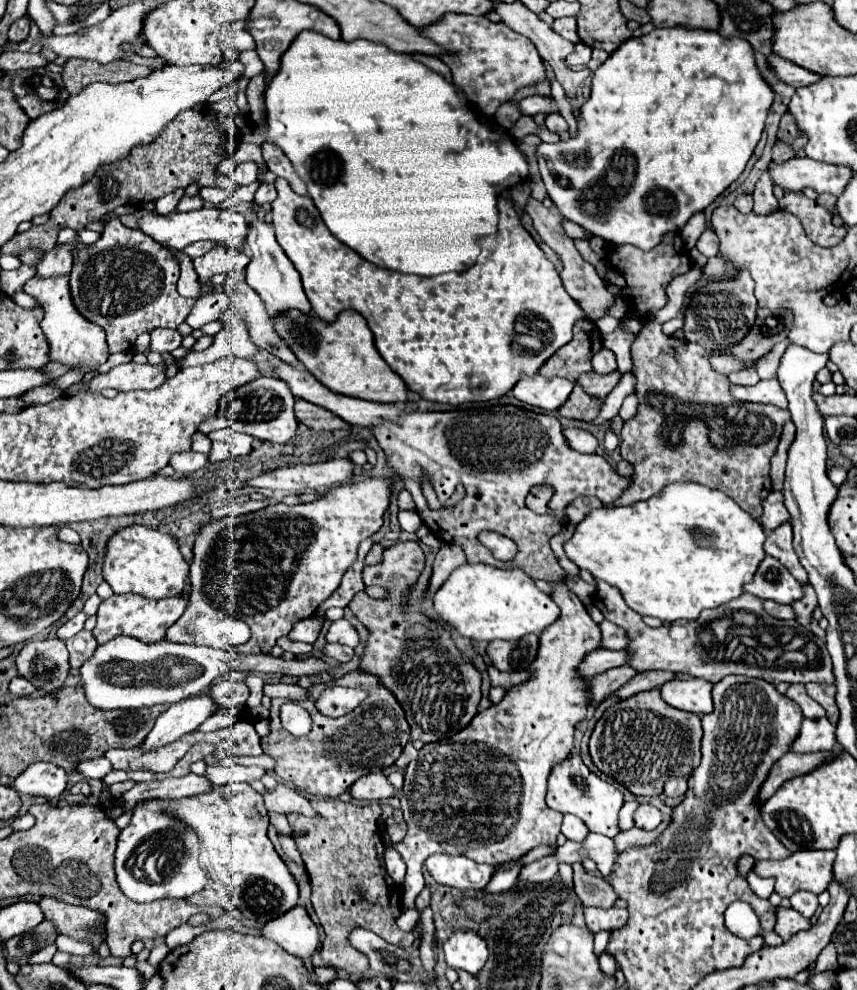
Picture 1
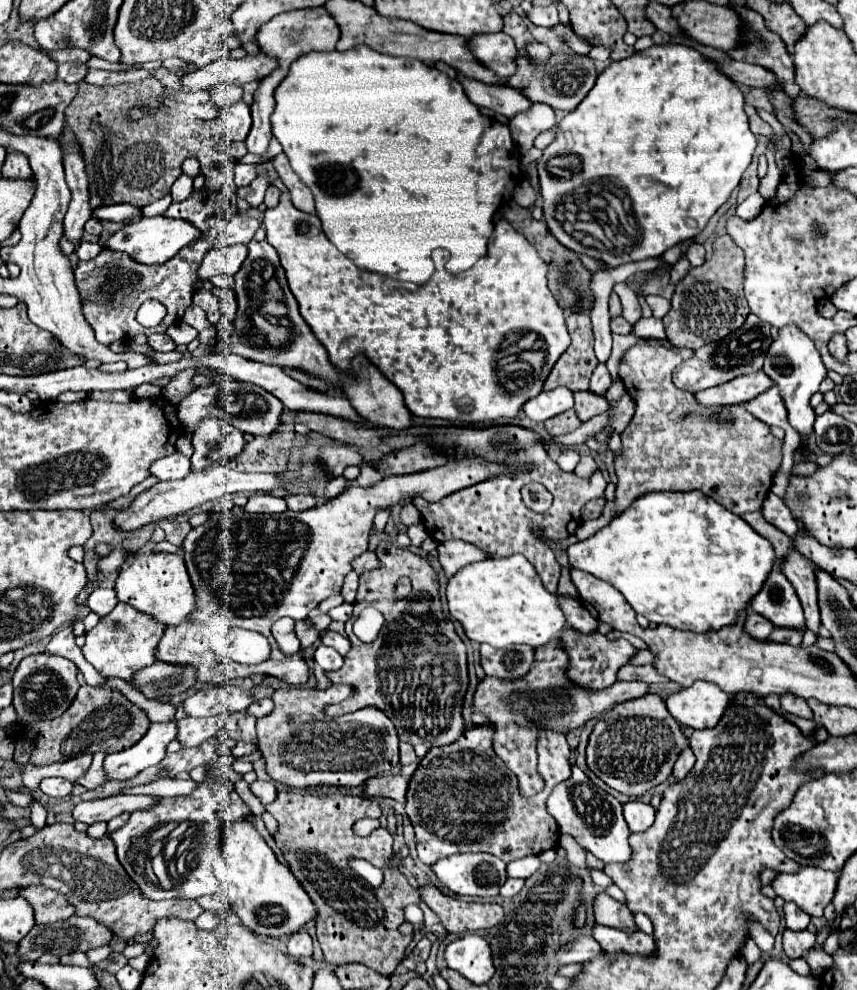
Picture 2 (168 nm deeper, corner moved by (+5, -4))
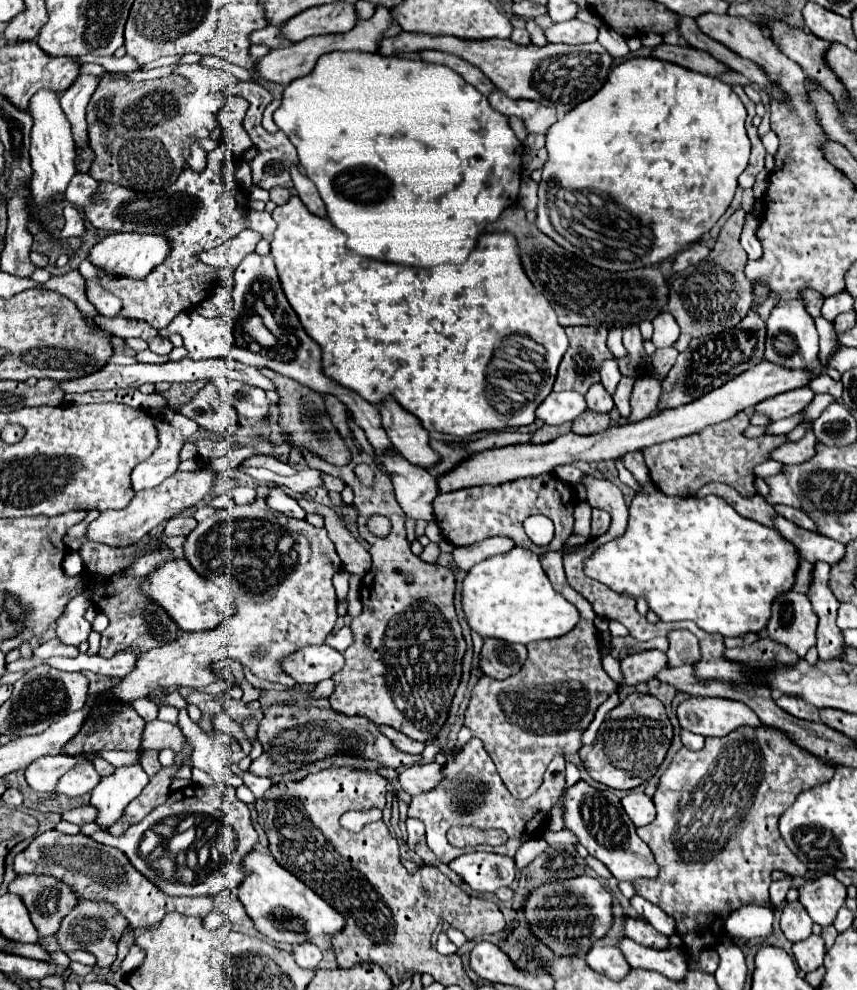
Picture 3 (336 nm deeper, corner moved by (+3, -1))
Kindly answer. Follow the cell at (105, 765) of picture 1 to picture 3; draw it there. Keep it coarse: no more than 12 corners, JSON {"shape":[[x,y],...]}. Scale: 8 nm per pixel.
{"shape":[[69,755],[35,759],[25,769],[31,789],[51,793],[57,779],[81,759]]}

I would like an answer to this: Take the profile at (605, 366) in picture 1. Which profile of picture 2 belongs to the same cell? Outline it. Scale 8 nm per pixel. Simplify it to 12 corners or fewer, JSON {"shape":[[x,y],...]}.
{"shape":[[605,364],[595,368],[589,392],[605,396],[611,376]]}

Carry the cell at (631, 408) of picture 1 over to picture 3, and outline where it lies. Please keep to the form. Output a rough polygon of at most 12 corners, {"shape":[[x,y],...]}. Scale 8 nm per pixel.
{"shape":[[641,451],[625,535],[585,575],[661,621],[761,633],[795,547]]}

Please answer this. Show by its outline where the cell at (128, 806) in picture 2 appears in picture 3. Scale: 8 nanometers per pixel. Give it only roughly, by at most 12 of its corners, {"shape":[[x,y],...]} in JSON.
{"shape":[[93,805],[65,811],[63,819],[85,825],[97,819]]}

